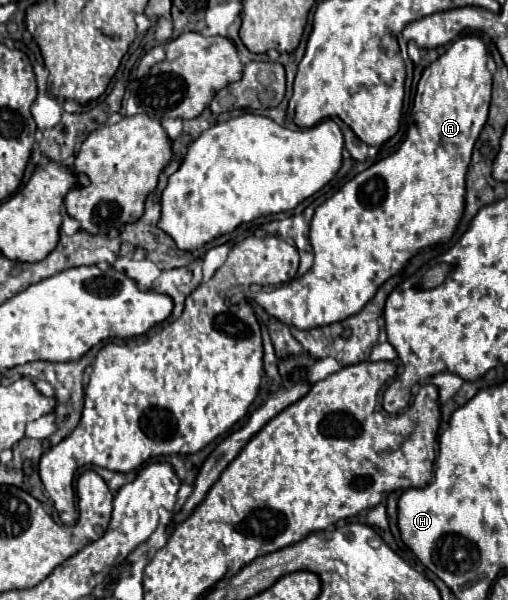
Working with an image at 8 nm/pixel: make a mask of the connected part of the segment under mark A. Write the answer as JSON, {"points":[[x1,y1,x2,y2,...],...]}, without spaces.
{"points":[[477,35,461,37,426,69,417,86,412,107,413,121,403,147,355,175,315,209,309,226,309,241,315,255,313,269,287,287,271,291,263,289,255,295,255,301,275,319,287,325,291,323,297,329,343,321,345,317,359,313,375,291,389,277,397,275,413,255,425,247,443,245,453,237,465,209,465,177,471,151,487,121,491,101,491,73,487,69,485,43]]}

